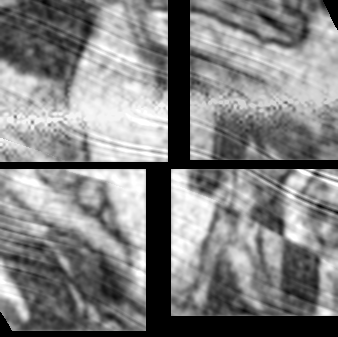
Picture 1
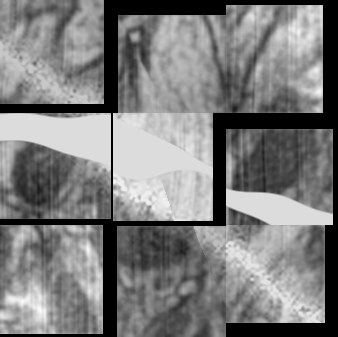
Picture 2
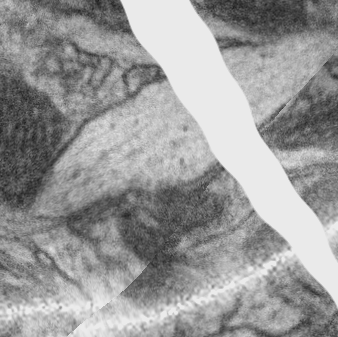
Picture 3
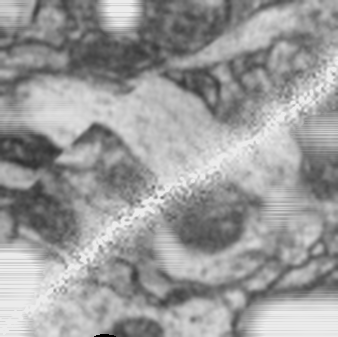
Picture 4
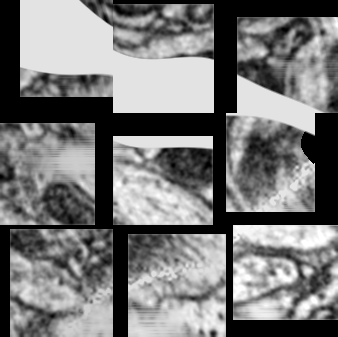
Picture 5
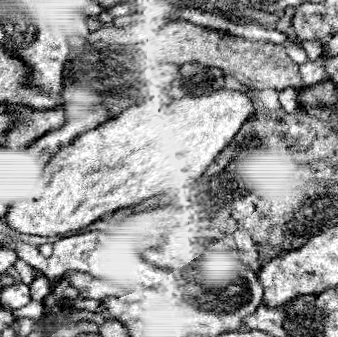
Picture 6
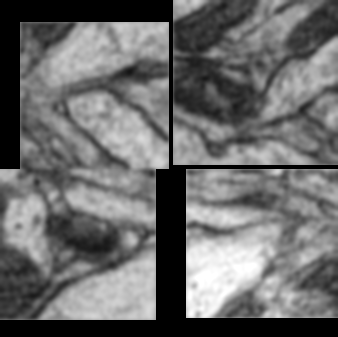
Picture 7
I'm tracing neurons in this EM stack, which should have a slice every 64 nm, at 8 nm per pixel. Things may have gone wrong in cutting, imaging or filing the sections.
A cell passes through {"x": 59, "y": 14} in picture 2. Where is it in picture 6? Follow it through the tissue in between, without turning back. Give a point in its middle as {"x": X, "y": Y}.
{"x": 89, "y": 287}

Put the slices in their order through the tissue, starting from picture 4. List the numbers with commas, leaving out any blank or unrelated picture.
4, 3, 1, 7, 5, 6, 2

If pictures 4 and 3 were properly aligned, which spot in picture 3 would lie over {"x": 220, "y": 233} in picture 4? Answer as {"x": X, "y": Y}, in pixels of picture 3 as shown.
{"x": 145, "y": 243}

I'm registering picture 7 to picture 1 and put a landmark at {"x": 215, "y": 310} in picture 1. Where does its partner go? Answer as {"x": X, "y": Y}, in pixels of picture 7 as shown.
{"x": 325, "y": 263}

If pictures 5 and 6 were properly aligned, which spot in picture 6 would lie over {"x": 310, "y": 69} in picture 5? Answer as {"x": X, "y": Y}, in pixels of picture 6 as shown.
{"x": 47, "y": 48}

